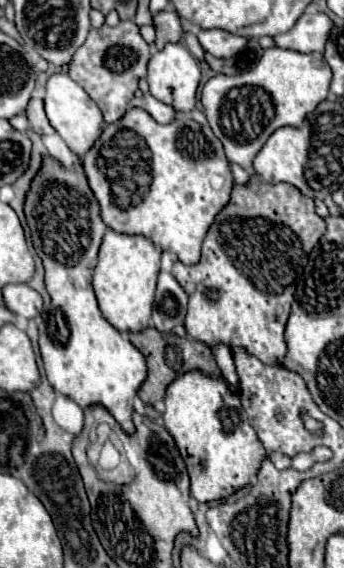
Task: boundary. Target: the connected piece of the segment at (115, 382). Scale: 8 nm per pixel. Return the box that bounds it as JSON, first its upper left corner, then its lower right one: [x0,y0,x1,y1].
[24,155,146,433]

